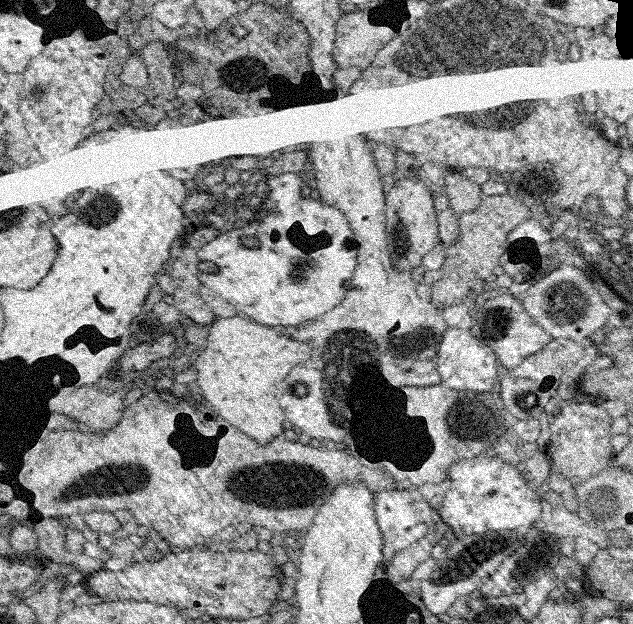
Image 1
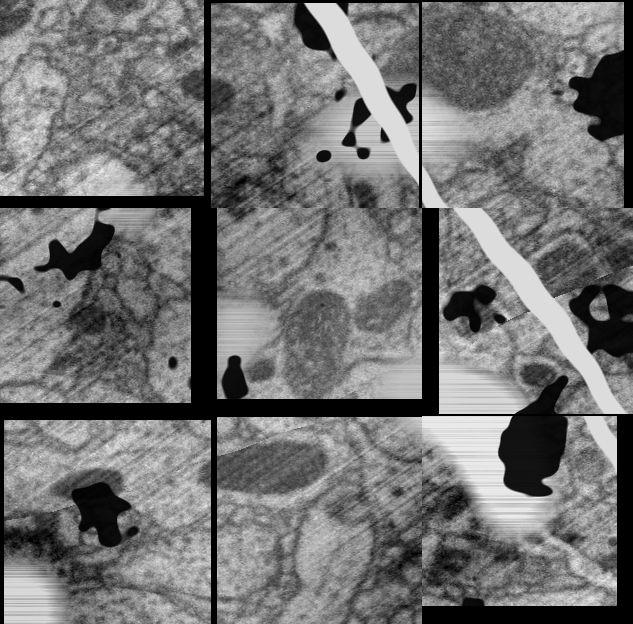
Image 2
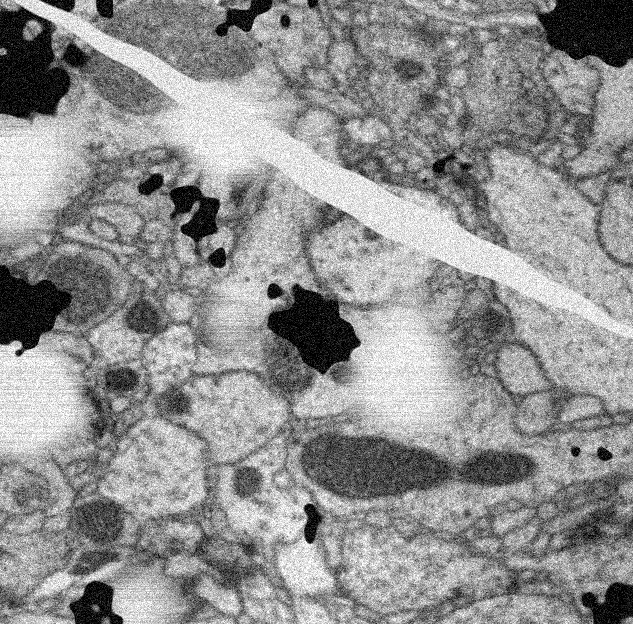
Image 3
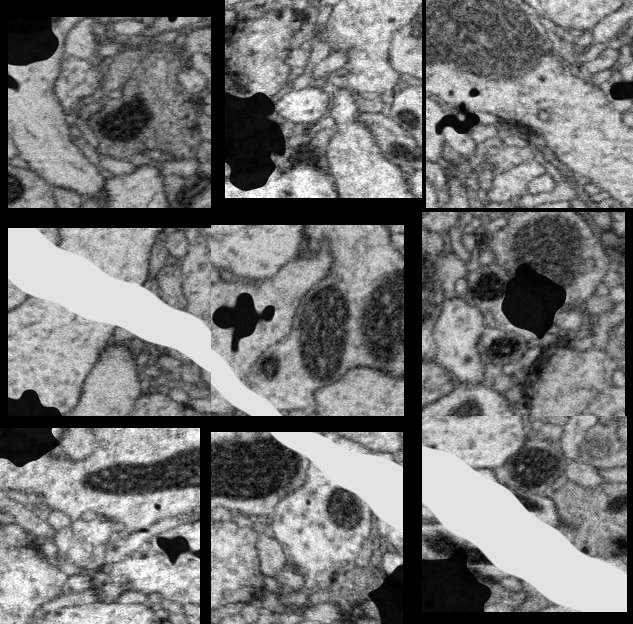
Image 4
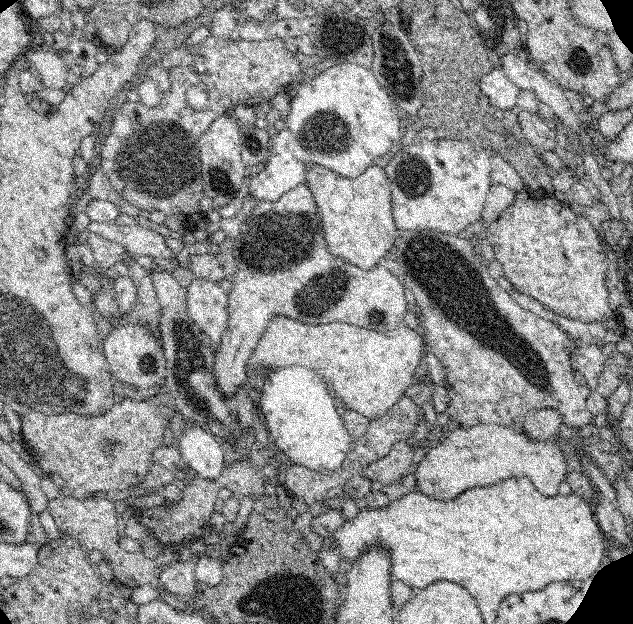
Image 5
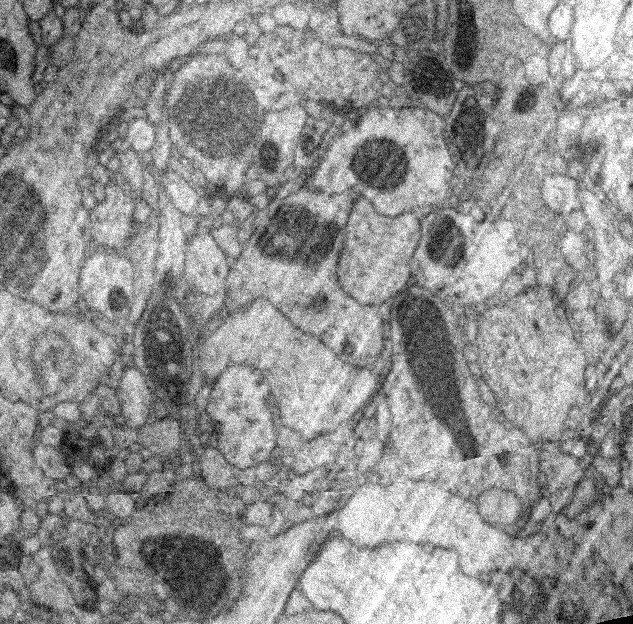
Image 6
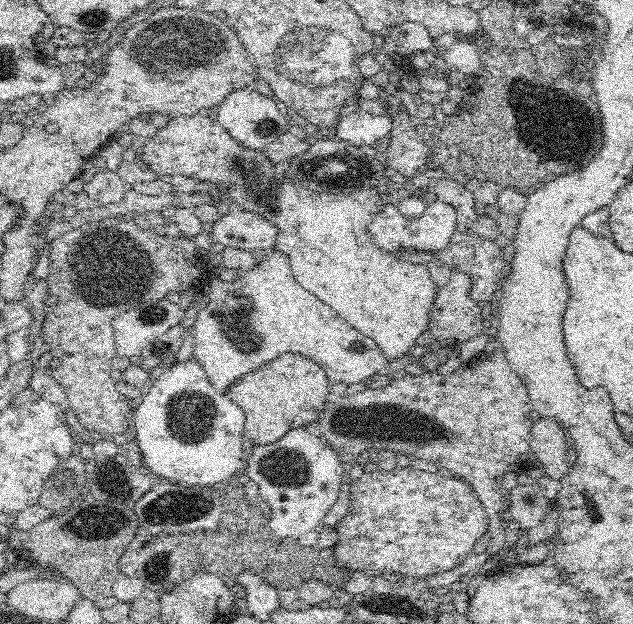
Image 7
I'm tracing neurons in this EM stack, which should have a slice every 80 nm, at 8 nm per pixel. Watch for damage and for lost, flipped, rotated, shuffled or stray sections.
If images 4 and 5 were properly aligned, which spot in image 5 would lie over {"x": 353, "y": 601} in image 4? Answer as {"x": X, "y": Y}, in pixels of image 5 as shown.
{"x": 471, "y": 109}

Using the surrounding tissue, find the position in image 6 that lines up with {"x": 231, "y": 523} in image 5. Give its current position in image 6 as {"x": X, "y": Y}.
{"x": 135, "y": 471}

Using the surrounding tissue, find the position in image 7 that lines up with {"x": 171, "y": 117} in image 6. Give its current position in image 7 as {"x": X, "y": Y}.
{"x": 95, "y": 225}

